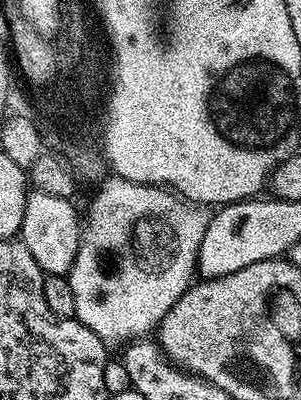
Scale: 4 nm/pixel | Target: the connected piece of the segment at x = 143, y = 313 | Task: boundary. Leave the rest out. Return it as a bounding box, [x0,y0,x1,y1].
[67,174,212,348]

